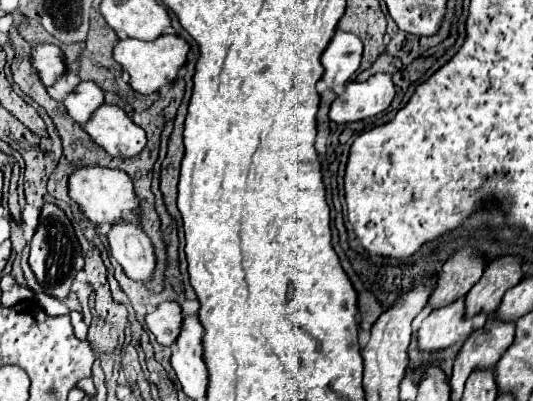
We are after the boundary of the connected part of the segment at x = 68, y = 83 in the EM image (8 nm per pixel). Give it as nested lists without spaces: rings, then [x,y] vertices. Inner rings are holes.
[[[69,72],[57,84],[49,86],[47,92],[49,92],[51,98],[61,102],[61,98],[67,98],[67,94],[71,94],[71,90],[75,90],[75,84],[79,84],[79,82],[81,82],[81,78],[77,74],[73,74],[73,72]]]

